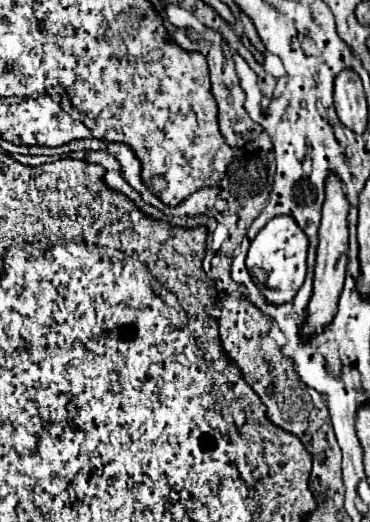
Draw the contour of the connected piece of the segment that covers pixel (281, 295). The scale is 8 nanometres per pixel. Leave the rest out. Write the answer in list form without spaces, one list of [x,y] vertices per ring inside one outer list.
[[[278,216],[272,218],[252,240],[246,266],[252,274],[256,272],[254,280],[260,286],[262,294],[272,304],[284,304],[294,298],[294,294],[300,290],[306,278],[306,254],[308,254],[308,238],[306,232],[294,222],[290,216]]]

